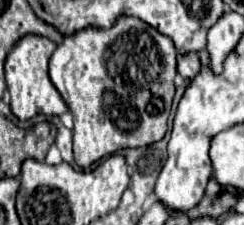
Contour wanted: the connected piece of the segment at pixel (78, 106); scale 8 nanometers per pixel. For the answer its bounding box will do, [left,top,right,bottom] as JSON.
[49,16,177,168]

